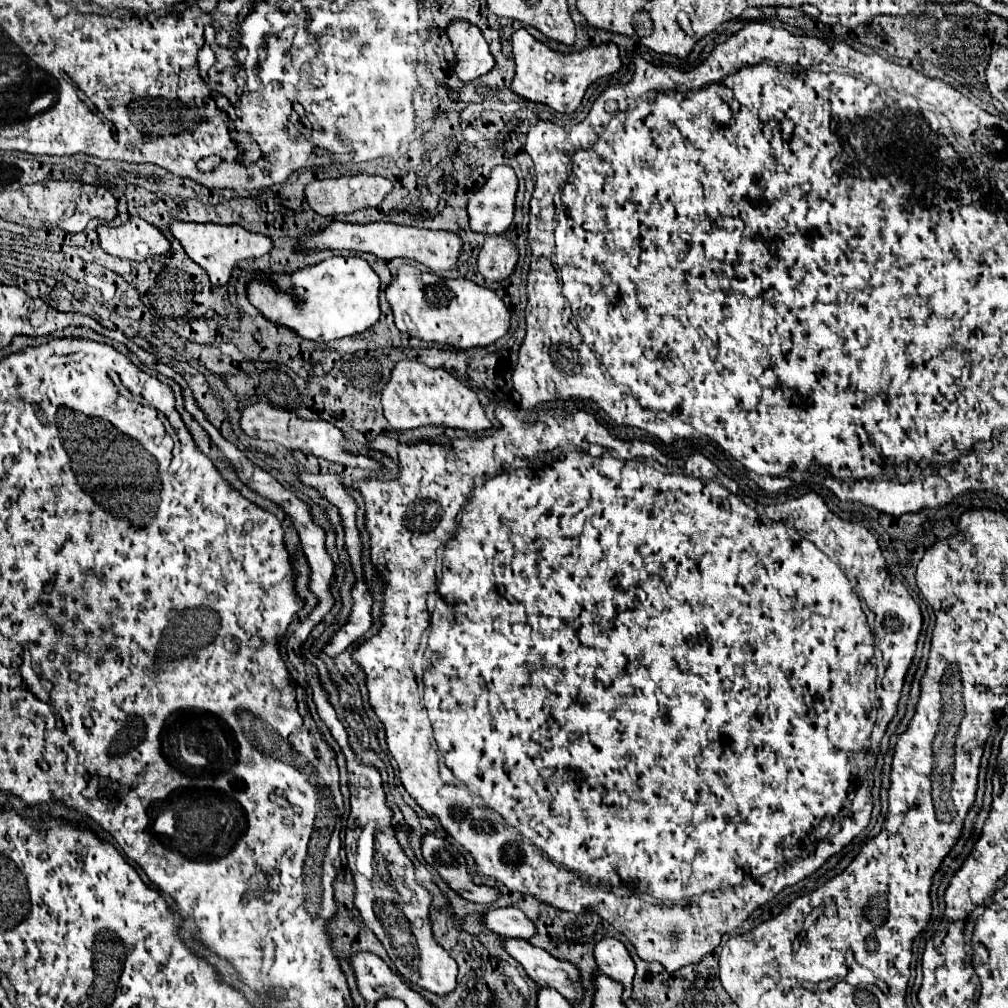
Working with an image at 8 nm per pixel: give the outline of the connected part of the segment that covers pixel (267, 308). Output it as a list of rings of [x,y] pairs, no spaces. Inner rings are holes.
[[[329,257],[317,265],[299,269],[295,273],[257,273],[247,283],[247,297],[271,323],[291,329],[301,339],[311,341],[333,341],[347,335],[363,333],[373,327],[381,315],[379,309],[379,277],[361,257]]]

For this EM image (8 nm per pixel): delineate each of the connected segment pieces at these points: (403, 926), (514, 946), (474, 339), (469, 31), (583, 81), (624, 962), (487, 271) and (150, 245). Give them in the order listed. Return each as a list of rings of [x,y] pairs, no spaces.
[[[325,691],[323,695],[313,697],[313,701],[315,701],[321,721],[329,727],[331,735],[339,743],[347,761],[351,815],[347,819],[345,851],[347,851],[347,861],[353,873],[353,883],[355,883],[353,905],[357,907],[365,925],[377,935],[377,939],[387,949],[399,975],[405,981],[443,997],[455,989],[457,963],[433,939],[431,921],[429,921],[431,893],[425,891],[415,881],[413,863],[403,853],[403,847],[395,839],[395,833],[391,827],[391,811],[385,805],[385,791],[381,785],[381,775],[375,767],[367,767],[355,761],[355,753],[351,751],[349,741],[347,741],[347,731],[337,719],[333,707],[329,705]]]
[[[501,939],[501,947],[523,965],[525,973],[539,985],[555,987],[567,1001],[579,1001],[583,995],[579,969],[571,963],[551,957],[547,951],[533,947],[525,939]]]
[[[401,265],[385,295],[399,331],[423,341],[449,345],[451,349],[491,345],[509,329],[511,317],[501,297],[469,279],[447,279],[427,269]]]
[[[453,21],[447,29],[447,35],[455,53],[453,71],[459,81],[469,83],[493,69],[495,61],[489,53],[489,45],[475,25],[465,21]]]
[[[519,29],[513,33],[513,57],[515,77],[509,89],[527,101],[549,105],[559,113],[573,113],[581,105],[581,99],[591,83],[621,69],[619,49],[613,43],[587,47],[581,53],[555,53],[545,43],[529,35],[527,29]]]
[[[605,937],[595,945],[593,955],[595,955],[597,969],[623,985],[621,999],[627,1001],[631,997],[631,983],[635,975],[635,965],[627,947],[615,937]]]
[[[489,235],[477,257],[479,273],[487,281],[503,281],[513,273],[517,259],[517,247],[505,235]]]
[[[131,217],[119,227],[99,225],[97,235],[101,249],[119,259],[147,261],[149,257],[169,251],[169,241],[165,235],[139,217]]]

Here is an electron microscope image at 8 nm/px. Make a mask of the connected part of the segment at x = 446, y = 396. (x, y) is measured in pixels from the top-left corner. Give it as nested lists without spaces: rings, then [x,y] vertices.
[[[399,361],[391,373],[389,383],[383,389],[383,411],[385,419],[393,429],[415,429],[423,425],[449,425],[455,429],[465,429],[467,433],[479,433],[491,429],[491,421],[485,417],[485,411],[477,399],[477,395],[459,379],[449,375],[443,369],[431,369],[419,361]]]

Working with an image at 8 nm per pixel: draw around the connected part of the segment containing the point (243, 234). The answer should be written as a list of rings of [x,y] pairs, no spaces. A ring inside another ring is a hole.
[[[171,221],[171,235],[183,245],[185,253],[205,269],[209,281],[213,285],[225,285],[231,277],[231,269],[241,259],[263,257],[271,251],[273,243],[269,237],[251,233],[239,225],[217,225],[217,223],[187,223],[187,221]]]

